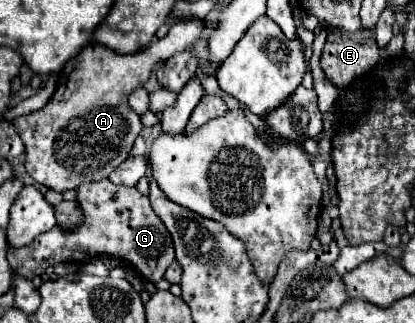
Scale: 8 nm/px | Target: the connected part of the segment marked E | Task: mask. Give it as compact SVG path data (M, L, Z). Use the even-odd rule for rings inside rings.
M368 27L354 33L328 29L320 65L334 85L350 85L380 61L380 45Z

